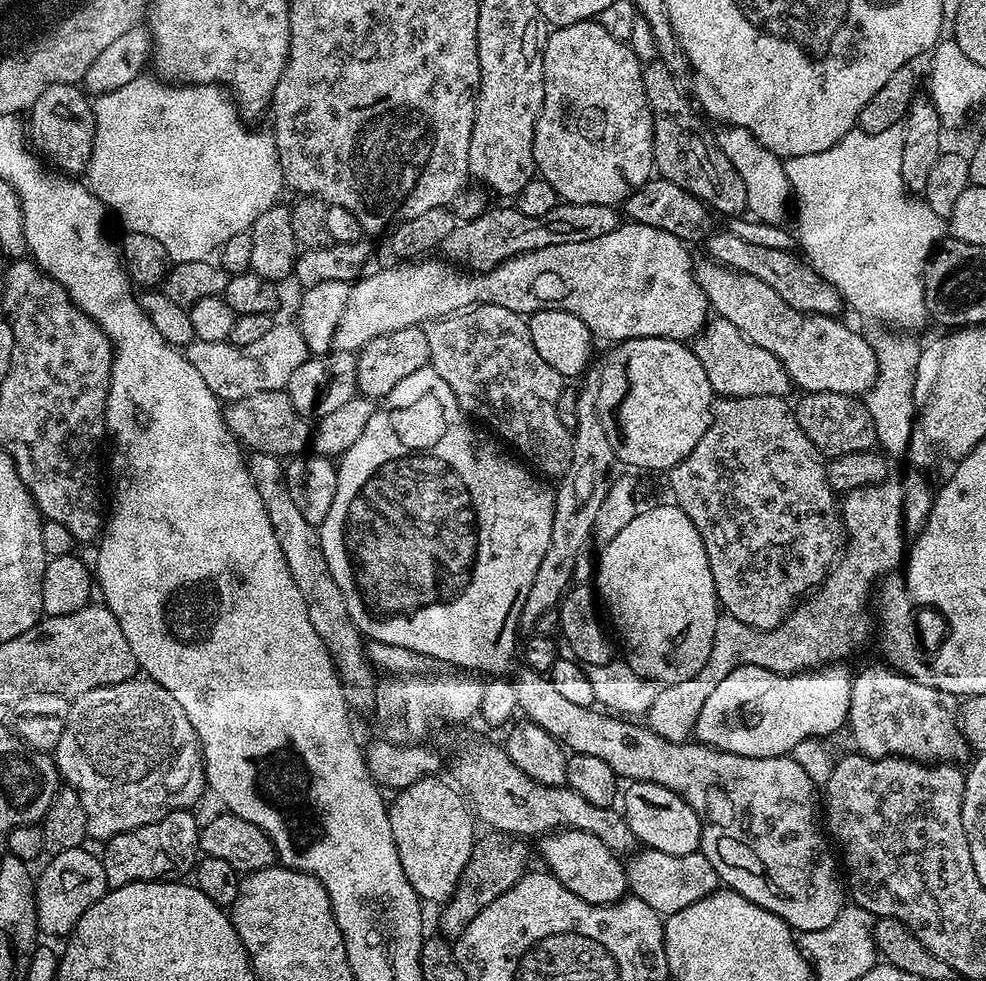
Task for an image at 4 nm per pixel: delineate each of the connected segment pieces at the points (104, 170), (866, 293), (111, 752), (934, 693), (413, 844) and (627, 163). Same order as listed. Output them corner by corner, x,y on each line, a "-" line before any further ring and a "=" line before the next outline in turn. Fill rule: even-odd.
141,74
126,86
97,95
92,101
90,114
94,118
94,142
86,169
86,183
92,189
92,193
104,204
105,209
111,215
113,212
125,224
123,227
127,231
150,234
150,238
162,242
162,246
166,246
169,261
181,264
209,259
227,240
234,238
234,234
249,231
258,214
266,214
266,210
270,210
273,204
281,199
280,191
285,191
286,185
275,139
267,131
251,132
244,125
247,123
242,119
240,109
236,107
231,95
219,84
165,82
155,75
=
900,124
882,130
882,134
853,130
830,146
830,150
787,157
784,169
794,193
794,240
798,248
800,244
803,259
836,287
847,307
849,304
866,319
916,328
929,319
924,297
924,266
936,245
945,239
946,220
934,214
923,199
910,194
902,182
903,141
904,129
=
133,678
126,682
118,682
110,686
102,686
90,690
90,694
82,694
71,701
68,709
68,722
62,730
62,738
56,743
54,749
54,759
57,768
60,769
61,777
66,781
67,787
73,788
82,802
82,810
86,810
86,822
88,823
88,836
91,839
107,842
112,836
117,836
123,832
129,832
142,826
150,826
171,812
191,809
192,803
206,792
206,781
204,779
204,753
200,750
200,739
190,726
190,718
186,718
186,710
178,706
178,701
170,690
158,686
158,682
147,678
=
880,664
857,671
852,678
847,727
852,728
855,751
869,760
903,756
922,764
967,761
970,749
960,733
957,697
934,686
919,684
903,672
=
430,774
425,780
414,782
408,788
399,789
395,793
396,801
391,801
388,817
394,846
398,850
398,862
402,862
402,870
406,870
410,886
414,886
421,901
428,903
429,900
432,904
443,906
454,894
459,876
466,869
473,845
478,839
478,831
476,832
477,825
474,823
473,813
463,795
451,783
443,784
436,779
440,778
=
595,19
553,27
544,42
544,101
534,126
534,162
539,179
550,182
566,204
623,205
634,190
653,179
653,138
644,70
627,43
610,38

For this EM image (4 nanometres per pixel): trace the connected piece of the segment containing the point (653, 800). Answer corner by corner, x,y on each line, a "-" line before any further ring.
638,780
627,785
628,789
623,789
622,804
624,800
624,808
622,807
622,815
625,822
630,826
630,830
637,838
637,841
644,848
653,848
654,850
662,850
662,854
690,854
697,851
700,847
700,815
693,810
690,805
678,794
674,794
674,790
666,790
666,786
658,786
654,782
646,782

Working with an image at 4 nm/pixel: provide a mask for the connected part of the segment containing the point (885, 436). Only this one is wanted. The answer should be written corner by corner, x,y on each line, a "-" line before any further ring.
892,332
867,333
868,341
876,355
876,380
863,397
865,406
874,418
876,440
883,451
904,451
916,432
916,403
914,402
914,378
918,370
921,345
908,336
895,336

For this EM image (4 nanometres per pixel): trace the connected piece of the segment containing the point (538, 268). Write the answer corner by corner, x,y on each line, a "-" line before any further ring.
624,222
621,223
619,228
610,230
610,234
602,234
602,238
594,238
590,242
566,242
558,246
546,246
542,250
534,250
504,260
497,268
492,268
488,272
461,270
444,258
439,258
440,260
432,260
436,258
417,258
411,262
396,262
393,268
381,267
380,272
370,278
362,278
352,282
322,282
318,286
307,289
303,293
305,296
300,300
298,327
309,353
356,352
364,344
370,342
372,338
378,338
379,335
390,334
391,331
402,330
403,327
412,325
420,326
425,322
438,320
441,316
450,316
454,312
463,312
475,308
477,304
493,304
494,306
506,306
506,310
514,310
521,314
531,314
542,310
566,310
570,314
574,314
574,318
581,320
590,329
597,341
612,340
611,342
619,342
621,340
633,340
634,338
646,338
647,336
661,336
667,340
688,342
700,333
701,328
704,327
710,316
710,305
706,294
700,289
696,281
694,260
693,257
688,257
688,248
689,245
685,241
679,240
674,234
666,234
666,230
658,230
654,226
646,226
645,224

